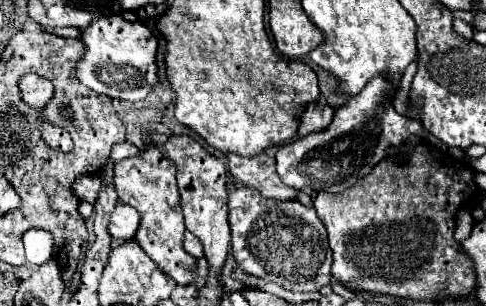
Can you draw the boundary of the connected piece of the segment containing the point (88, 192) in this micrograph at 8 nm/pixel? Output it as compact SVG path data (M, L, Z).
M79 176L73 182L73 192L77 194L77 198L87 202L95 202L99 190L101 190L101 180L97 176Z

